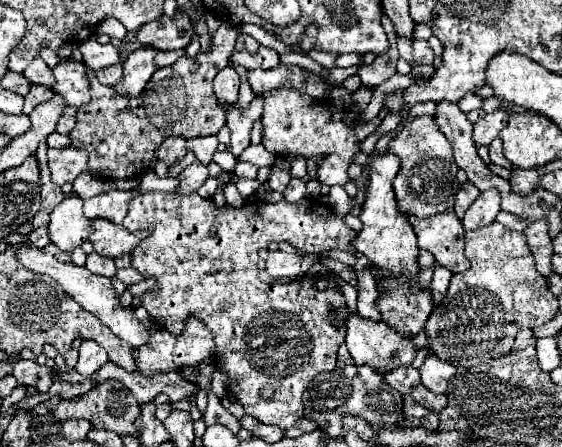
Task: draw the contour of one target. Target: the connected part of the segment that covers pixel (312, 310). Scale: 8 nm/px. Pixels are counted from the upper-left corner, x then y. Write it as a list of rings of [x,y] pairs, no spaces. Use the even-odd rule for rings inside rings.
[[[152,192],[152,194],[144,194],[144,196],[136,196],[132,202],[130,202],[130,210],[128,210],[128,218],[124,220],[124,228],[126,230],[150,230],[150,236],[142,240],[142,244],[136,246],[134,252],[130,252],[132,256],[132,268],[136,268],[144,280],[146,278],[154,278],[156,280],[156,286],[148,292],[142,294],[140,298],[140,306],[146,308],[146,312],[150,314],[150,318],[154,318],[164,330],[168,330],[170,334],[174,336],[180,336],[184,332],[184,324],[190,316],[198,318],[210,332],[212,332],[212,338],[214,338],[214,362],[224,366],[226,374],[228,374],[228,396],[234,398],[236,402],[240,402],[246,410],[246,414],[254,416],[256,420],[260,420],[262,424],[270,424],[270,426],[278,426],[280,430],[288,430],[290,426],[294,426],[300,418],[302,418],[302,392],[306,390],[306,386],[310,384],[310,380],[320,374],[320,372],[332,372],[336,368],[336,352],[338,352],[338,346],[344,342],[346,338],[346,324],[344,324],[344,318],[348,316],[348,306],[346,306],[346,300],[344,300],[344,294],[338,286],[328,286],[326,290],[318,290],[316,288],[316,276],[320,274],[306,274],[302,280],[296,280],[296,282],[288,282],[288,284],[266,284],[258,278],[258,252],[262,248],[266,248],[270,242],[290,242],[294,244],[294,247],[298,248],[300,252],[326,252],[326,250],[344,250],[344,252],[354,252],[354,238],[358,236],[356,230],[348,228],[344,224],[344,220],[340,216],[336,216],[330,208],[314,208],[314,204],[308,200],[308,198],[302,198],[298,202],[288,202],[288,200],[280,200],[276,204],[266,204],[266,202],[250,202],[242,208],[232,208],[232,206],[224,206],[224,208],[218,208],[214,204],[214,200],[202,200],[198,194],[190,194],[190,196],[174,196],[174,194],[162,194],[162,192]],[[328,294],[336,294],[336,326],[334,326],[334,318],[332,318],[332,300]],[[268,386],[272,388],[272,400],[264,400],[260,396],[260,390]]]

